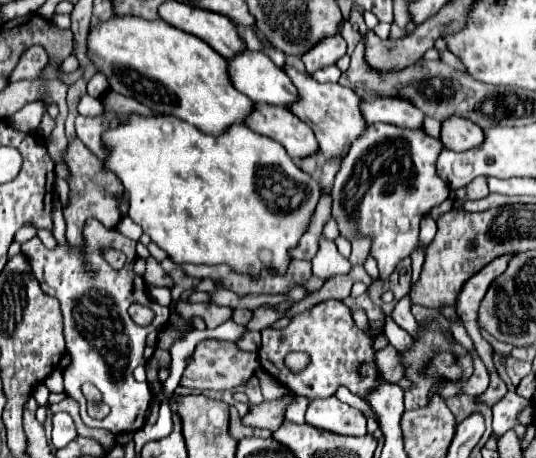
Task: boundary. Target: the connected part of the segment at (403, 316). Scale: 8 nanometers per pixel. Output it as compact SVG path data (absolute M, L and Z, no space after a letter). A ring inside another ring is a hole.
M406 296L404 300L400 300L400 302L396 304L394 312L392 312L392 320L394 320L400 328L404 328L410 336L416 336L416 334L418 334L418 322L416 322L416 318L412 316L410 306L412 306L412 302L410 302L408 296Z

